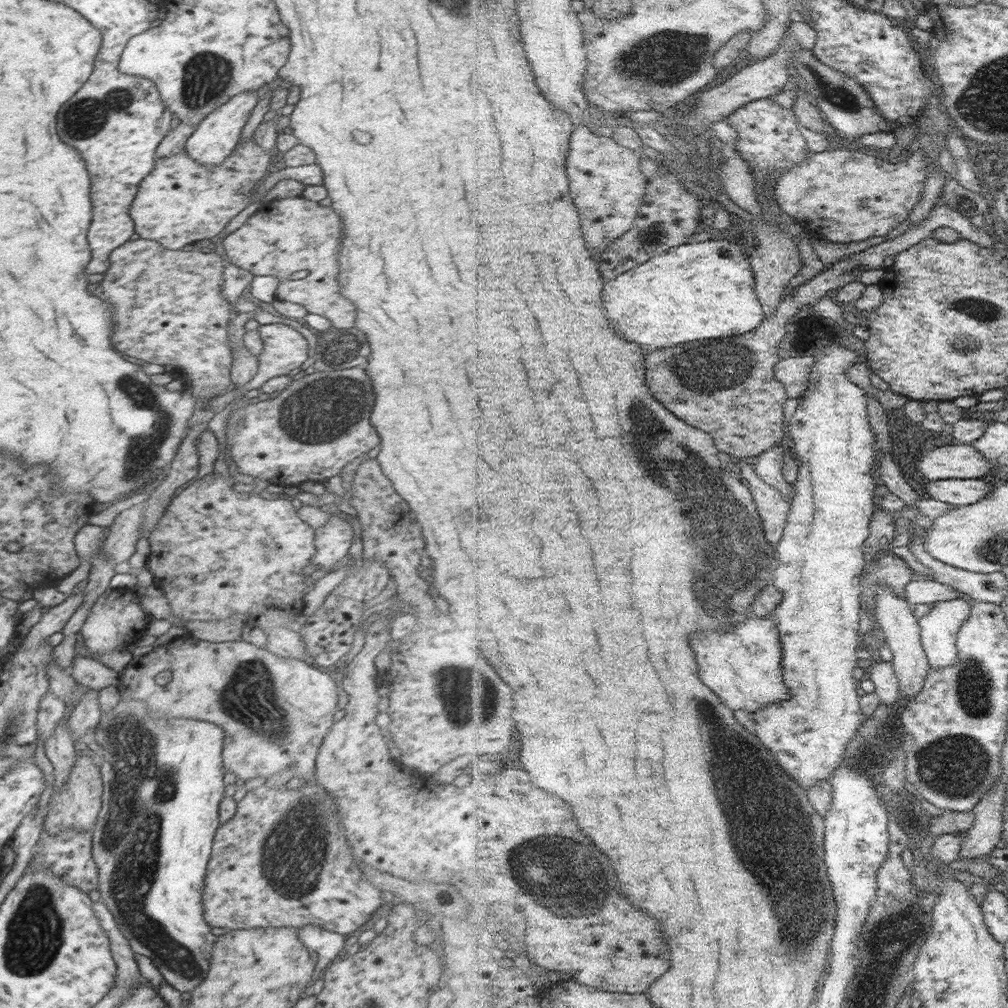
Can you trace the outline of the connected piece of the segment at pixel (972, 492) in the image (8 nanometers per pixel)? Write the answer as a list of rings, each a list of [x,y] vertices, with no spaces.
[[[945,478],[928,481],[927,493],[949,505],[966,506],[976,504],[992,491],[983,479],[979,478]]]

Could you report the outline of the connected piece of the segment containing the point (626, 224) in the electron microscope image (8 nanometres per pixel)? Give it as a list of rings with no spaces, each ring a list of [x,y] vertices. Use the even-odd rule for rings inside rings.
[[[578,125],[573,132],[573,144],[569,156],[569,177],[572,184],[572,196],[577,201],[581,212],[581,221],[584,236],[589,240],[589,249],[592,252],[601,250],[603,253],[621,236],[634,228],[637,218],[641,214],[642,205],[645,204],[648,192],[649,178],[642,170],[642,153],[620,144],[612,137],[601,136],[595,125]]]

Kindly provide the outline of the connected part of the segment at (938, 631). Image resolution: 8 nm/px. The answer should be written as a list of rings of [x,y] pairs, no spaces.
[[[957,597],[934,603],[930,612],[919,618],[917,624],[921,632],[921,645],[931,671],[956,664],[957,632],[970,615],[971,606]]]

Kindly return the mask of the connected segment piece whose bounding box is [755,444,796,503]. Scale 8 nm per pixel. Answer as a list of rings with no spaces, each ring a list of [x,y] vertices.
[[[777,444],[772,450],[760,456],[759,462],[755,464],[757,471],[763,479],[776,487],[789,502],[794,501],[796,495],[795,484],[792,484],[785,475],[785,456],[788,448]]]

